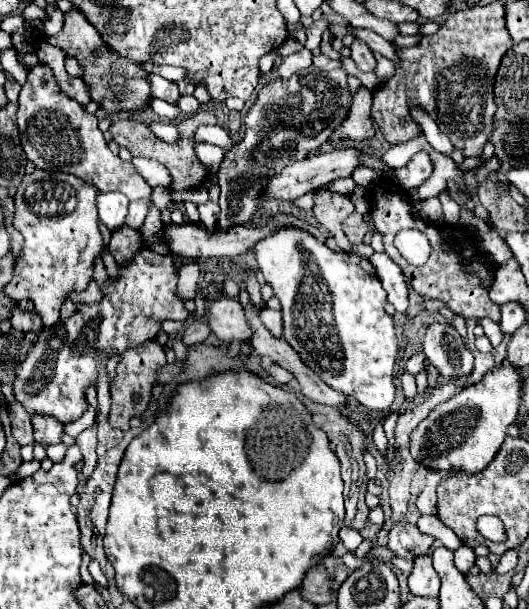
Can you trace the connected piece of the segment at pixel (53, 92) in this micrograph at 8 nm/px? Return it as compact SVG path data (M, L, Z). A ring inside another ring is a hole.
M45 64L33 66L27 74L27 82L23 84L23 90L19 94L17 124L21 146L37 168L75 174L77 178L95 184L99 192L121 192L129 200L147 198L153 192L153 188L143 180L143 176L131 162L123 162L109 150L97 126L97 116L85 112L79 102L63 94L51 68L47 68Z

